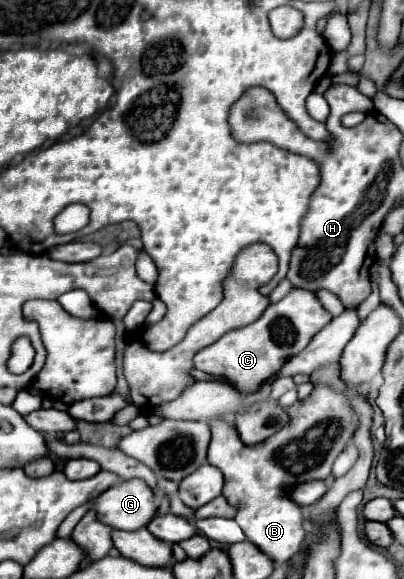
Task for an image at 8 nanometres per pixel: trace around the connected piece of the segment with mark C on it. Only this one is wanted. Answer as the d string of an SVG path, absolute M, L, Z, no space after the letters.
M292 288L280 302L270 304L266 312L256 320L254 324L248 324L244 328L232 330L224 334L218 342L198 350L192 358L194 368L212 374L222 376L228 384L232 384L242 394L252 394L262 388L262 384L272 378L288 358L294 358L298 352L302 352L308 342L332 320L328 310L320 304L320 300L300 288Z

